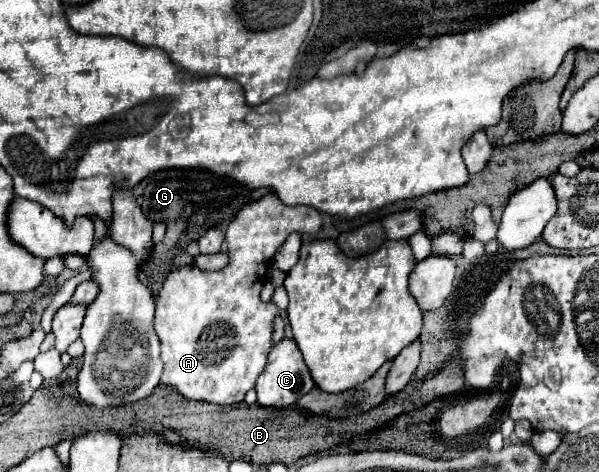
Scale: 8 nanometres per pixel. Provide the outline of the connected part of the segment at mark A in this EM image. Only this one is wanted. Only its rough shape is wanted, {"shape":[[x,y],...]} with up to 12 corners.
{"shape":[[272,193],[226,229],[230,263],[186,265],[156,297],[162,383],[234,405],[280,313],[260,299],[312,207]]}

